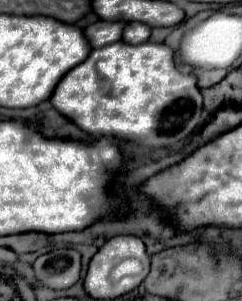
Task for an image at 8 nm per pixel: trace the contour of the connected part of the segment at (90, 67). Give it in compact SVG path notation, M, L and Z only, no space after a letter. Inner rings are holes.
M117 41L93 49L81 65L57 83L51 103L89 135L135 141L151 149L175 145L189 137L203 111L197 79L175 69L173 51L165 43L129 45Z

